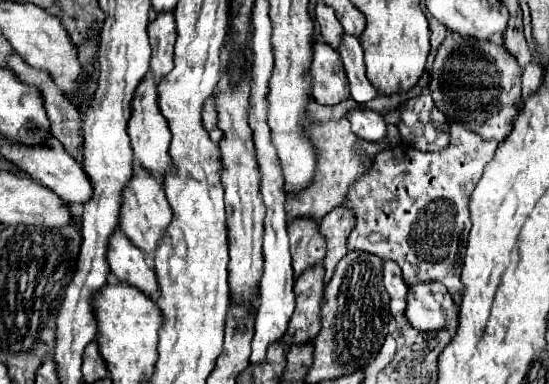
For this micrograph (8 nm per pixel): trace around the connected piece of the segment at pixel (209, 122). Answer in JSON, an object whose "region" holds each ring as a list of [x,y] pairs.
{"region":[[[213,96],[205,102],[205,108],[203,108],[203,126],[209,132],[213,142],[221,140],[223,134],[221,134],[221,130],[217,126],[217,108],[215,108],[215,98]]]}

